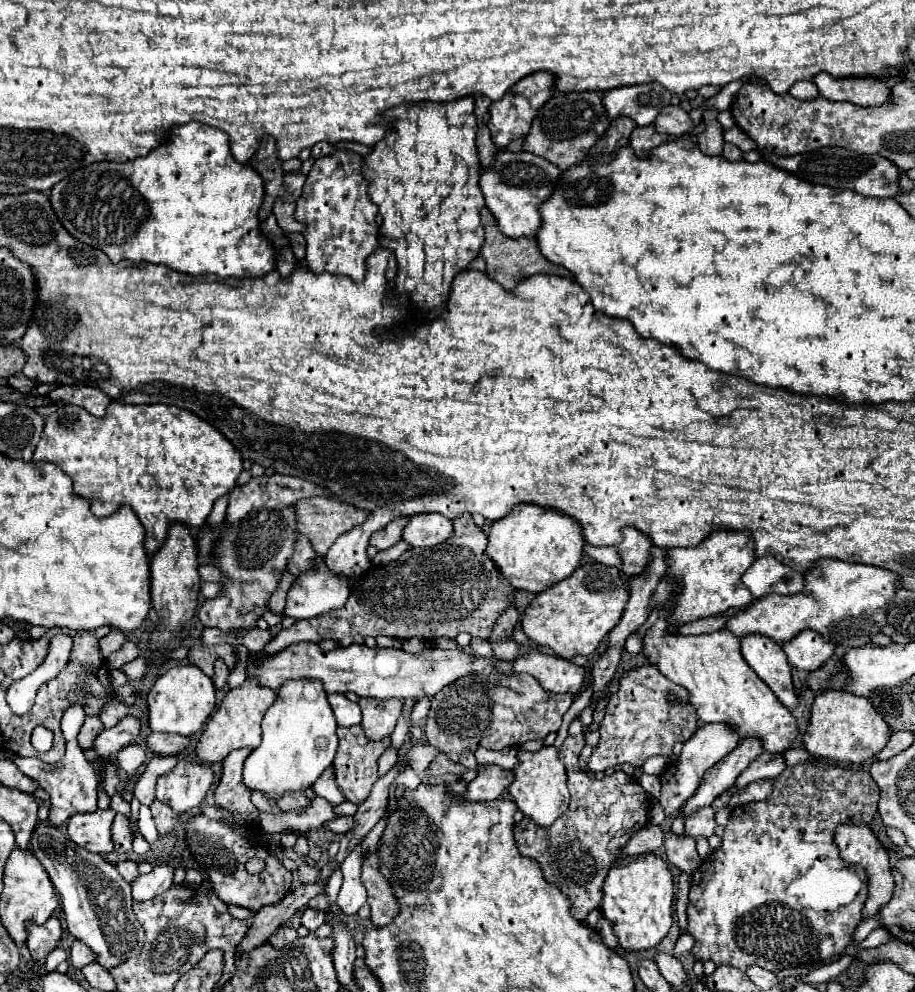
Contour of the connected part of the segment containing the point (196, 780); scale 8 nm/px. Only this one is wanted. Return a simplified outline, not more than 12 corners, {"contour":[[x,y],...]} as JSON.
{"contour":[[183,758],[159,776],[157,798],[177,812],[203,802],[211,764]]}

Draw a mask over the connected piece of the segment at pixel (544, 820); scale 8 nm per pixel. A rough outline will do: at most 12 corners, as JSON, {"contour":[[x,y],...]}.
{"contour":[[519,750],[509,794],[539,826],[569,806],[559,750]]}

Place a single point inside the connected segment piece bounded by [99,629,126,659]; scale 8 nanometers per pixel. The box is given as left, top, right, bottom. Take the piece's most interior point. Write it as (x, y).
(112, 642)

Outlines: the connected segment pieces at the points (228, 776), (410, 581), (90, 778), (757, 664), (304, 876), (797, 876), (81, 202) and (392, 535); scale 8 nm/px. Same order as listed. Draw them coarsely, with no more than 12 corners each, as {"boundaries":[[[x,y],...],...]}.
{"boundaries":[[[249,748],[223,760],[215,802],[229,814],[253,822],[259,810],[241,778]],[[469,514],[263,648],[487,638],[515,588]],[[69,736],[61,762],[15,760],[51,798],[49,824],[97,810],[93,764]],[[741,638],[745,662],[789,710],[799,706],[777,642]],[[299,866],[299,878],[303,884],[317,882],[321,872],[317,866]],[[797,764],[691,876],[691,956],[779,972],[839,956],[867,874],[869,772]],[[223,130],[51,190],[111,262],[263,276],[265,188]],[[395,518],[371,534],[377,550],[395,546],[409,518]]]}

